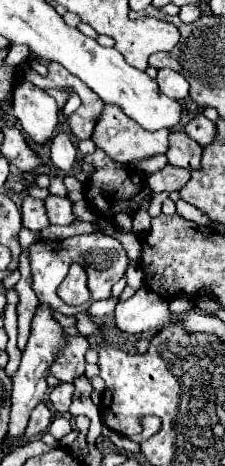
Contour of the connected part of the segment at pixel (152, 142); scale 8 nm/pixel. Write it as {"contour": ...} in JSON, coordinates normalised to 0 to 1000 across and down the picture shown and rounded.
{"contour":[[[462,225],[453,247],[427,260],[418,285],[409,285],[409,303],[427,307],[436,320],[453,320],[498,345],[524,350],[587,350],[587,345],[631,345],[711,328],[747,324],[747,277],[711,277],[711,281],[649,281],[622,268],[604,268],[604,260],[587,260],[578,251],[551,247],[551,238],[533,238],[524,225]]]}

